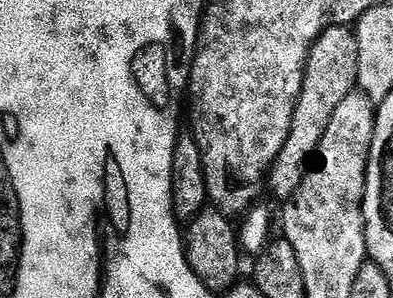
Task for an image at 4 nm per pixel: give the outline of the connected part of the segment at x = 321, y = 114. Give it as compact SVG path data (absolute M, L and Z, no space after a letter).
M349 26L329 27L311 45L310 56L306 58L306 72L302 78L302 86L306 89L314 87L318 95L310 95L310 91L306 89L300 93L288 141L282 146L277 161L268 173L268 184L270 183L271 189L274 190L275 197L282 199L281 201L289 201L298 192L302 177L308 170L308 164L318 154L318 147L322 144L322 138L328 129L328 121L332 121L332 113L336 113L336 108L340 106L340 101L344 97L355 94L358 82L357 63L357 37Z

